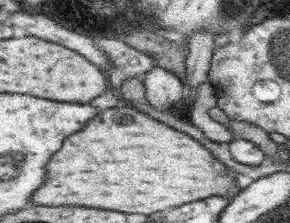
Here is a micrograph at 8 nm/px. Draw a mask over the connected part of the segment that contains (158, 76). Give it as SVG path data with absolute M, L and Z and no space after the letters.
M155 65L143 77L144 97L155 110L170 112L182 98L182 84L171 72Z

